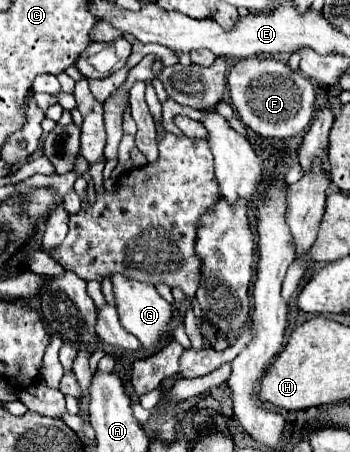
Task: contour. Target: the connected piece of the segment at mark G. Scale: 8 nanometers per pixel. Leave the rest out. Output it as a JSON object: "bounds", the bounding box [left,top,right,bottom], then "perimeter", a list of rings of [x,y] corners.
{"bounds":[110,274,172,350],"perimeter":[[[112,274],[110,282],[112,282],[112,292],[116,298],[116,310],[118,310],[122,326],[126,326],[126,330],[130,334],[134,334],[146,350],[156,350],[160,346],[160,342],[172,330],[172,308],[170,308],[170,304],[148,282],[138,282],[138,280],[126,278],[122,274]]]}

